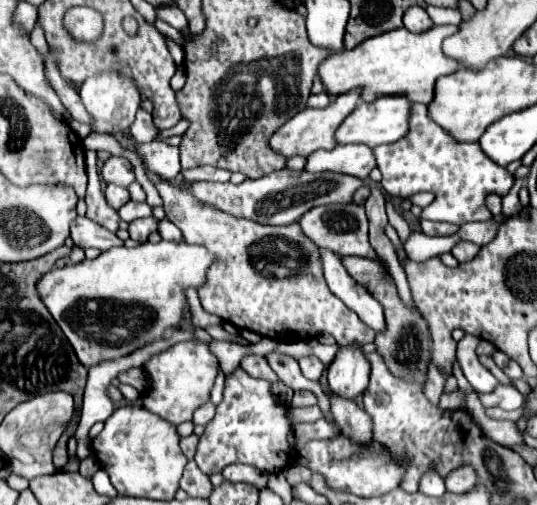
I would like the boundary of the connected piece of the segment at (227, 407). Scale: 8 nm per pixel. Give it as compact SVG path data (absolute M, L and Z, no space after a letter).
M238 368L232 376L228 376L224 400L218 404L214 420L206 426L206 432L200 438L196 464L208 476L220 474L228 464L234 462L256 466L262 472L278 472L286 468L294 458L294 450L288 446L286 440L288 430L290 422L286 416L286 408L272 398L270 382L256 380L242 368Z

